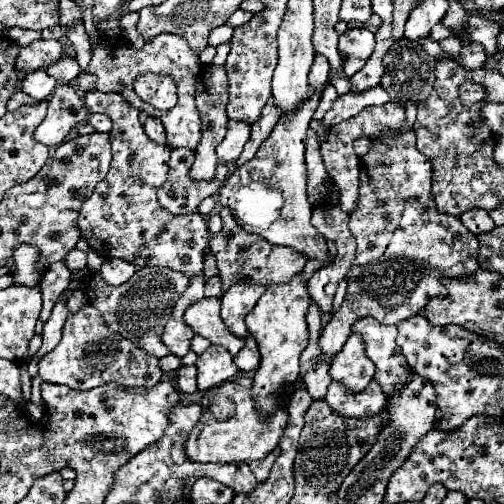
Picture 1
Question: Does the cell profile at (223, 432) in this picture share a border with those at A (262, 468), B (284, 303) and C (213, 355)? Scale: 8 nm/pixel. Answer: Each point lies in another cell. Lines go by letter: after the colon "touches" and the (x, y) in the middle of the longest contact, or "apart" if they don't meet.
A: touches (263, 457)
B: touches (255, 402)
C: touches (223, 382)

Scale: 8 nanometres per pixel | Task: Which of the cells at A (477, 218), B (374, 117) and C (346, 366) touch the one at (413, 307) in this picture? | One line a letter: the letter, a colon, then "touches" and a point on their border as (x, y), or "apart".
A: touches (466, 227)
B: touches (359, 187)
C: touches (342, 347)

